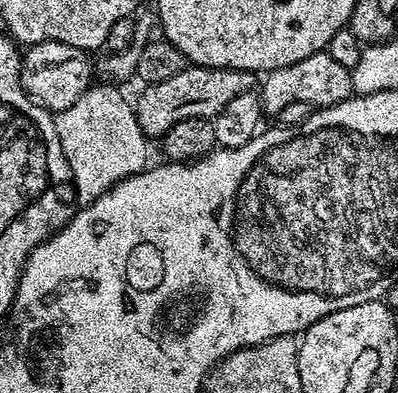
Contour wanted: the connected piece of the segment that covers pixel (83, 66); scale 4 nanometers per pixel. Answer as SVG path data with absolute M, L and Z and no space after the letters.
M46 40L40 44L30 45L22 53L19 61L19 81L21 86L35 104L41 105L42 108L46 108L52 114L61 113L69 106L73 106L73 102L77 102L77 98L81 98L87 93L88 88L92 87L91 70L93 74L93 60L91 62L87 56L90 55L84 49L74 48L65 42Z

